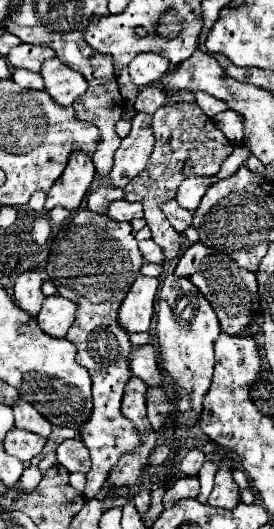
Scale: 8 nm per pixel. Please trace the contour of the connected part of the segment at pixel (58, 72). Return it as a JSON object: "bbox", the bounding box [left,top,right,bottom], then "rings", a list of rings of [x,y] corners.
{"bbox":[41,57,87,107],"rings":[[[57,57],[47,59],[41,67],[41,77],[45,81],[45,91],[51,99],[63,107],[71,105],[77,97],[87,91],[87,81],[81,73],[63,65]]]}

